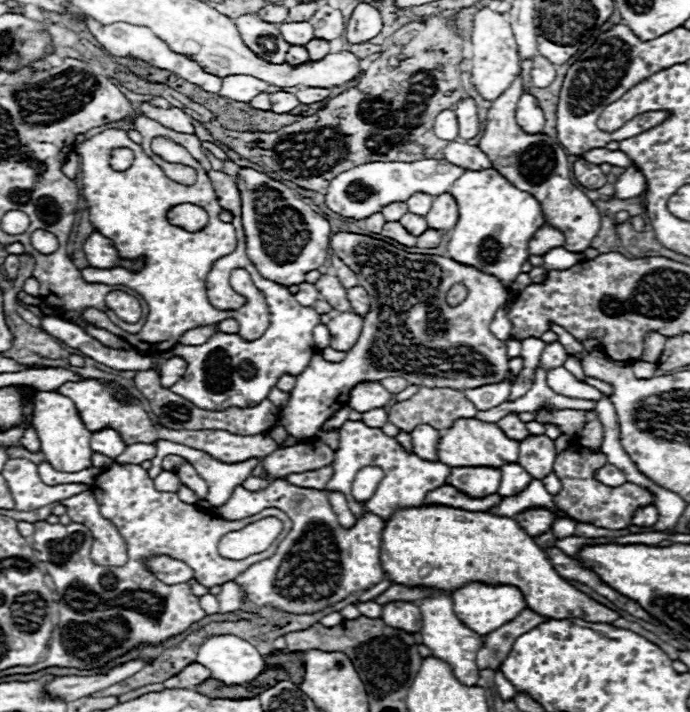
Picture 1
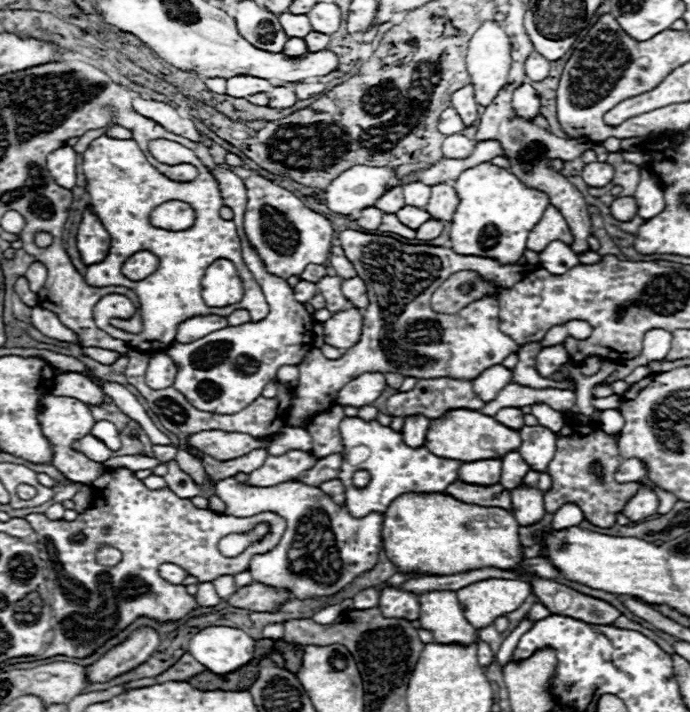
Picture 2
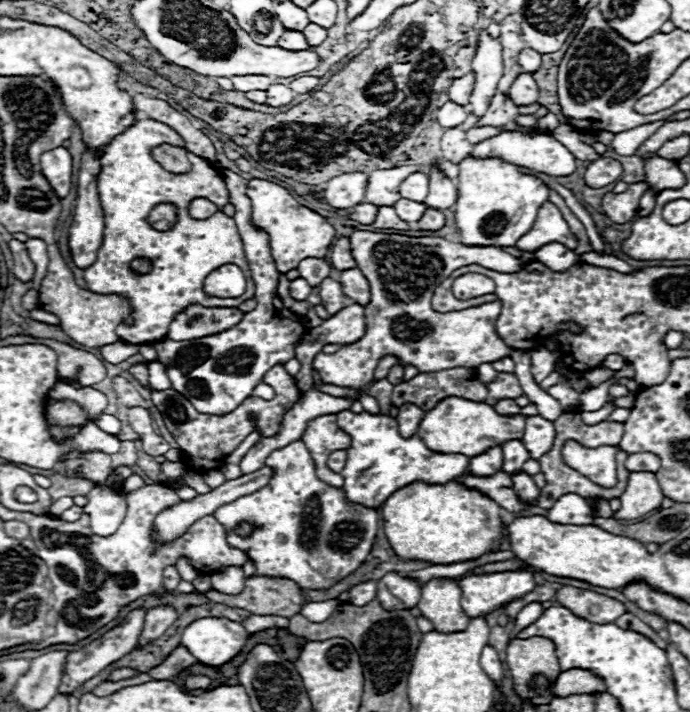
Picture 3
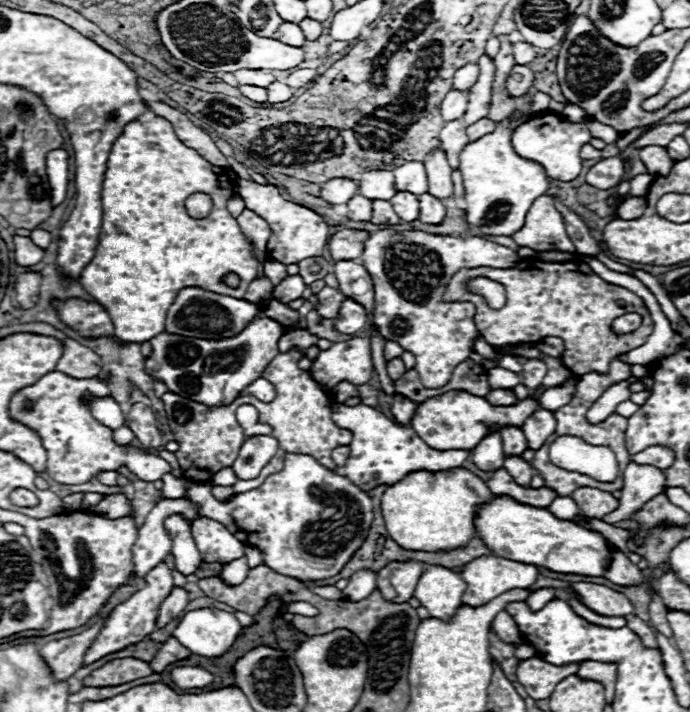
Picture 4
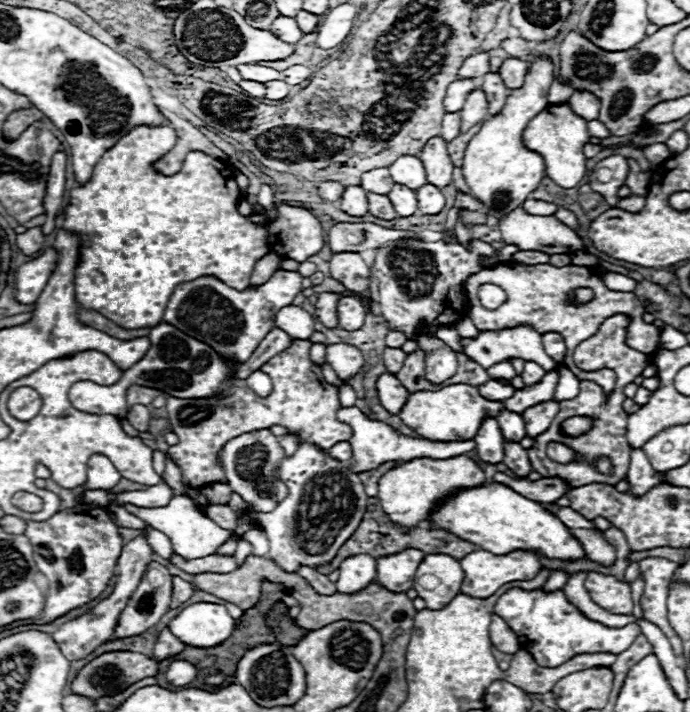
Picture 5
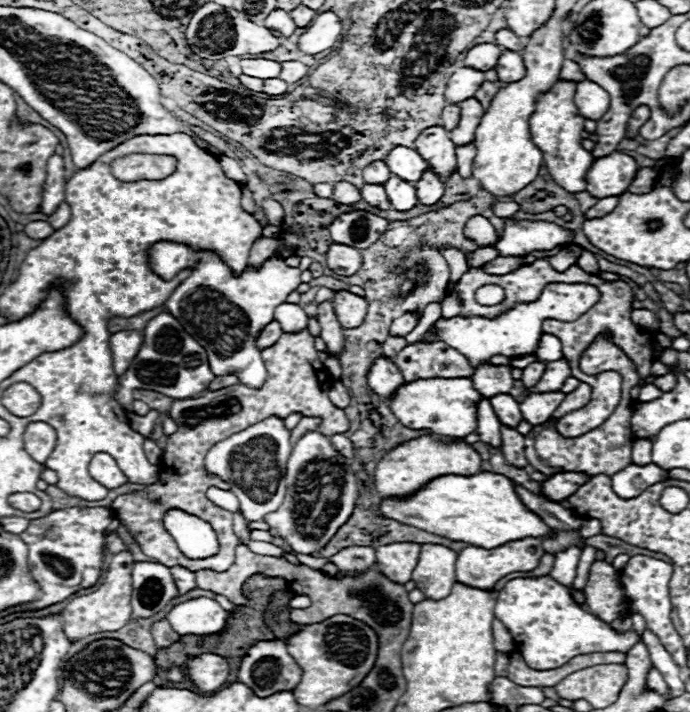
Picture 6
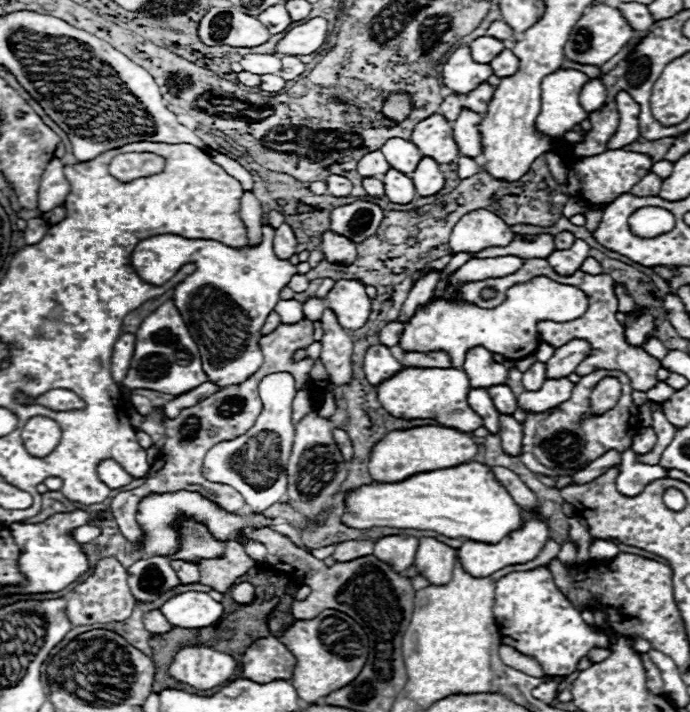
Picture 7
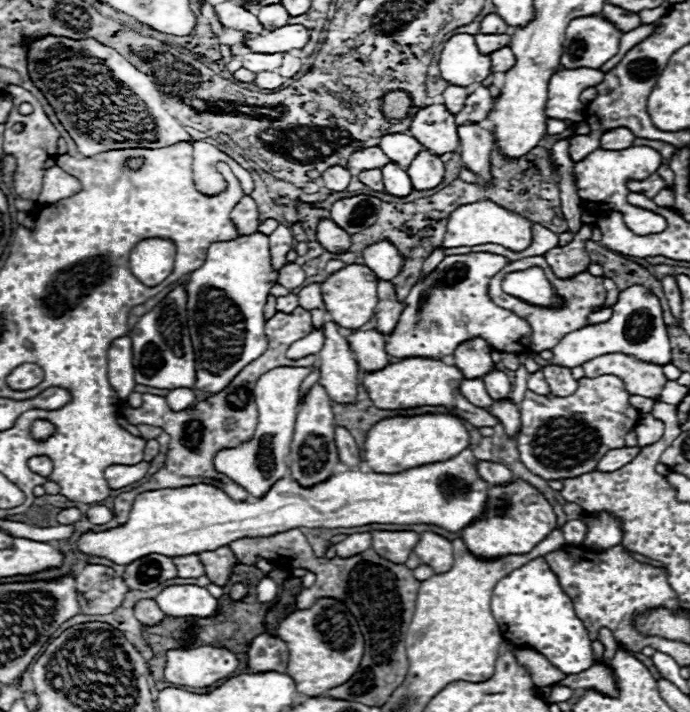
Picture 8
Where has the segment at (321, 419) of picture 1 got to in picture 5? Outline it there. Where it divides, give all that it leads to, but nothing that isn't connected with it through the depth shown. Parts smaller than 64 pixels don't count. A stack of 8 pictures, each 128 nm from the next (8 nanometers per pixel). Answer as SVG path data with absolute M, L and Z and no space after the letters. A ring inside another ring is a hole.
M446 236L438 242L402 238L402 240L396 240L392 246L384 246L384 248L376 250L376 260L370 266L370 270L372 270L372 278L378 280L378 306L384 314L384 320L388 322L388 330L398 328L400 332L406 332L406 338L414 340L418 344L418 348L422 348L426 352L426 378L432 384L446 382L450 376L454 376L454 372L458 368L456 350L452 350L446 342L438 340L436 330L440 326L456 324L466 316L466 300L468 298L466 298L464 284L466 284L468 276L472 276L474 272L480 272L484 268L482 258L490 258L490 260L494 260L494 264L500 262L498 250L492 248L488 242L472 240L470 248L466 248L456 240L456 236ZM332 344L332 346L326 346L326 364L342 380L348 380L360 372L364 364L364 356L352 344Z

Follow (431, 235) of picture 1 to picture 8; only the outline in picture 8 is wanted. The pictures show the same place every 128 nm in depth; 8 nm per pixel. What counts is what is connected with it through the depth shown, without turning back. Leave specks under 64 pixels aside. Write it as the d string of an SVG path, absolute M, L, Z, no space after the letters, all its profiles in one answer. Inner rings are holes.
M424 150L414 158L406 172L416 190L432 190L444 178L444 162L440 160L440 156L434 156L428 150Z

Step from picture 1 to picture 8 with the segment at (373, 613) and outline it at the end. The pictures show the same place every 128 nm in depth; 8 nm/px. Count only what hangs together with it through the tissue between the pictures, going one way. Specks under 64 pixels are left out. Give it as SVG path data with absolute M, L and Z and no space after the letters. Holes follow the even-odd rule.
M364 532L364 534L350 534L344 542L336 544L334 548L336 548L336 554L340 558L350 558L354 554L360 554L360 552L372 548L372 536L368 532Z

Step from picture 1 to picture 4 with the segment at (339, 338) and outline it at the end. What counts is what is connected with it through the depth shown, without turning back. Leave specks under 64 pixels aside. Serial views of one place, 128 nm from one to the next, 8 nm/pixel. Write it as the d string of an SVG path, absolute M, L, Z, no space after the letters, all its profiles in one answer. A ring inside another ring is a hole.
M348 298L342 302L342 308L332 322L334 322L336 332L352 336L352 334L362 332L368 326L368 312L364 310L362 304ZM297 329L286 332L278 346L280 346L280 352L290 352L290 350L300 350L300 352L306 352L311 346L317 345L319 338L311 334L308 330Z

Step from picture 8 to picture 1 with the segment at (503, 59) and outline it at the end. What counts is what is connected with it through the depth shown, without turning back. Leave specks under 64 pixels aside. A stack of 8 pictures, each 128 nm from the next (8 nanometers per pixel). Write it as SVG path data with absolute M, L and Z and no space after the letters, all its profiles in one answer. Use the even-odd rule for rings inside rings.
M522 94L516 104L516 120L524 132L542 132L544 114L538 100L530 94Z

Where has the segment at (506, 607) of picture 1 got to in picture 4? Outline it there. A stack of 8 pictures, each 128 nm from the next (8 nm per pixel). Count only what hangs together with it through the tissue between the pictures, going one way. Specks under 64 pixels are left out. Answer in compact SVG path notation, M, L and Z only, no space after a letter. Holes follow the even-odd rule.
M500 556L476 558L462 570L462 578L466 580L462 602L474 608L484 606L508 590L530 588L536 582L536 576L538 568L532 564L522 564Z

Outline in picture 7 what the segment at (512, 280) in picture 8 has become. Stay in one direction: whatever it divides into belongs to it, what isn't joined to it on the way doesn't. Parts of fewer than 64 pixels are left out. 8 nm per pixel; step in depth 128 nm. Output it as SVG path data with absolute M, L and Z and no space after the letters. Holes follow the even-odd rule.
M498 256L498 258L474 258L468 260L452 278L450 284L470 282L470 280L486 280L492 276L506 276L516 272L524 264L518 256ZM538 276L526 284L512 286L506 294L506 300L498 308L478 308L472 304L456 304L446 298L430 300L422 306L416 316L406 324L404 334L400 336L400 348L406 352L432 352L446 350L452 356L454 368L462 368L466 352L474 346L484 346L492 354L502 354L510 360L520 360L530 356L540 338L538 322L542 320L574 320L584 314L588 308L588 296L576 288L552 282L550 278Z

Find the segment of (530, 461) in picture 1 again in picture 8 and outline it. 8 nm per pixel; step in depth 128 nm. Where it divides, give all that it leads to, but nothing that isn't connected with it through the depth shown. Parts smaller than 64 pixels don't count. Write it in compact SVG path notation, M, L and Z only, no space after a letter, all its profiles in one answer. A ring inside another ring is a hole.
M548 364L542 370L544 370L544 378L546 378L548 386L550 386L550 396L564 398L564 396L570 396L570 394L576 392L578 382L572 378L570 368Z

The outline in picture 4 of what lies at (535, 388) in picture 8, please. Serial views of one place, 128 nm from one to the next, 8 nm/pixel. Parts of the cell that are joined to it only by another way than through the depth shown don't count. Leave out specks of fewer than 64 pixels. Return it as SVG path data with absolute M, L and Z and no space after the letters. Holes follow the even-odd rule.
M532 358L532 360L524 360L522 366L524 366L524 370L522 370L522 384L528 386L530 390L536 388L536 386L540 386L542 384L542 378L548 372L546 364L542 360L534 360Z

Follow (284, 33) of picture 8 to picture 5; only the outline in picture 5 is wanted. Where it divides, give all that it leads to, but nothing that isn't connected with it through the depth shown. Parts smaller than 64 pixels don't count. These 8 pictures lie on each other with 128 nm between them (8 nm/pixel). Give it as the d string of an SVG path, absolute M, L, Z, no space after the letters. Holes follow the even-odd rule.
M340 4L324 14L324 22L318 26L318 46L320 48L336 48L340 46L354 24L354 18L358 16L360 8L354 4Z

